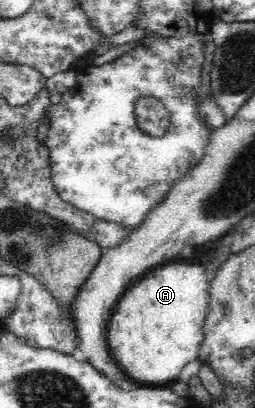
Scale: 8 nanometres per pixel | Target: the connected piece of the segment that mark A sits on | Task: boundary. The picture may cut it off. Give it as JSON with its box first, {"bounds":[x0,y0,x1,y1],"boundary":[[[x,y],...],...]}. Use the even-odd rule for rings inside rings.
{"bounds":[107,259,210,386],"boundary":[[[174,259],[149,271],[125,291],[109,319],[107,343],[111,357],[126,377],[133,382],[139,381],[143,386],[171,385],[185,365],[198,359],[200,345],[205,337],[204,321],[210,299],[208,289],[206,270],[200,263]]]}

